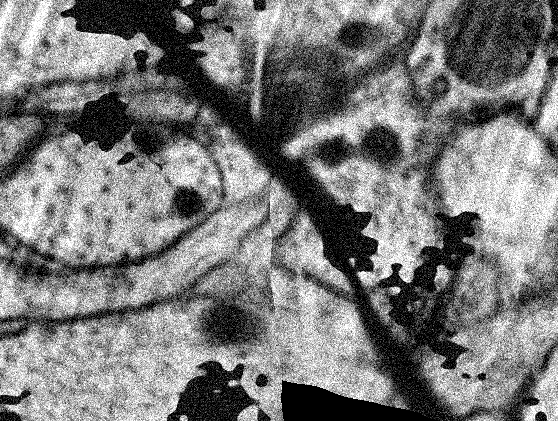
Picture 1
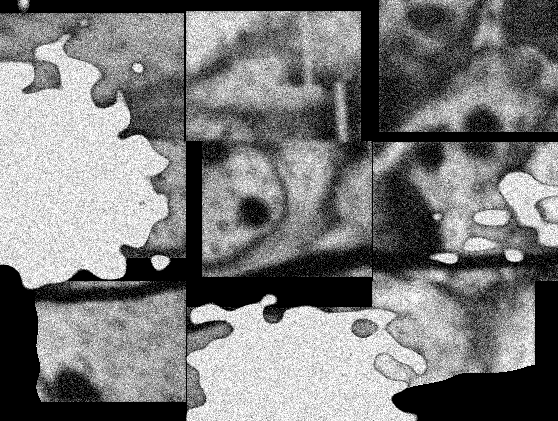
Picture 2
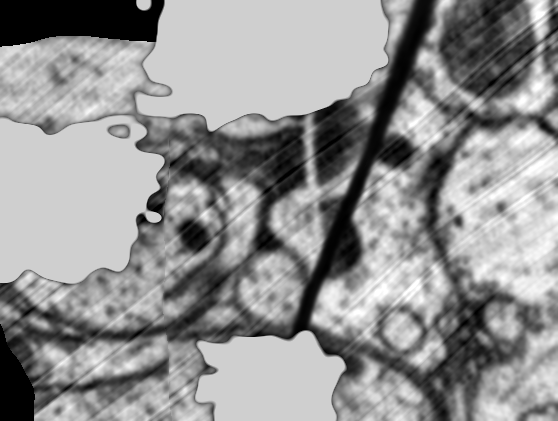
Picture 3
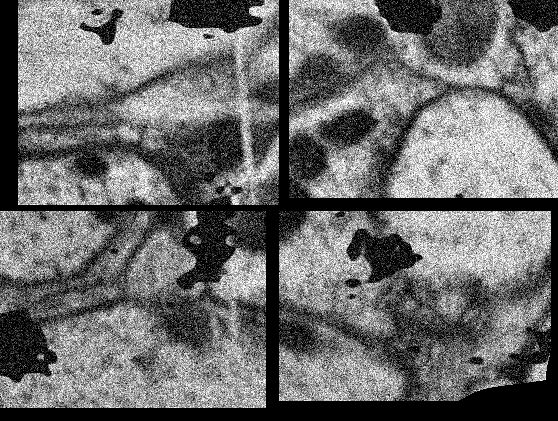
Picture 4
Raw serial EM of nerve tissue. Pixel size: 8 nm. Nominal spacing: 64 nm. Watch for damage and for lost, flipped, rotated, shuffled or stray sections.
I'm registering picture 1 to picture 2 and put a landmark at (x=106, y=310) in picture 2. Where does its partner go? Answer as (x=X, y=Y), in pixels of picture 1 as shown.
(x=30, y=359)

